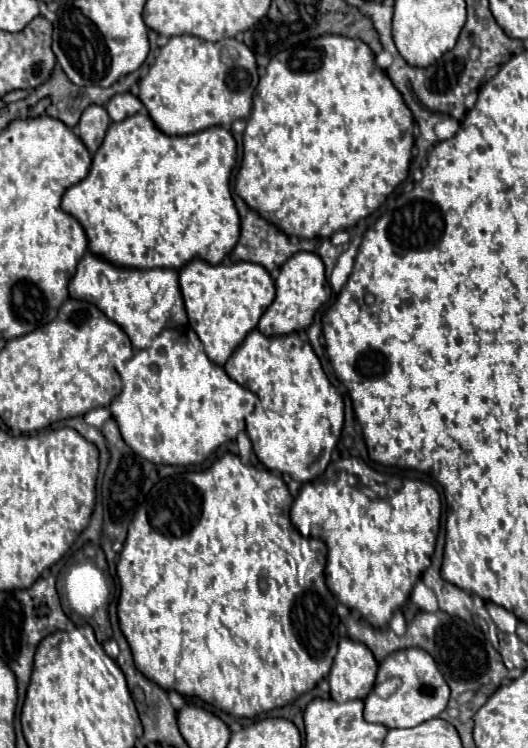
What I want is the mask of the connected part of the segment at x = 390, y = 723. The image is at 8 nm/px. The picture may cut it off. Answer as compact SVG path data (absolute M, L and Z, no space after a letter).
M405 648L405 650L391 652L379 664L377 684L381 684L383 680L387 680L391 676L399 676L403 680L401 688L385 700L379 698L375 692L371 692L365 698L365 710L363 710L363 718L367 722L377 722L387 728L413 728L421 722L437 718L445 710L445 706L449 702L449 686L443 680L435 660L431 660L431 656L427 652L423 652L423 648Z

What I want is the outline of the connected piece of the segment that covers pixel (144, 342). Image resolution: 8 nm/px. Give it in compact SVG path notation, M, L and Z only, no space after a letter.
M87 252L77 266L77 274L69 282L69 296L95 304L111 322L119 324L129 336L133 350L149 348L151 340L165 328L187 324L187 314L179 290L179 274L167 268L119 268Z

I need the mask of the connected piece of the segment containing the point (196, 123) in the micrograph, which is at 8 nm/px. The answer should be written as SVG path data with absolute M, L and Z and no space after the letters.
M173 36L161 48L159 56L151 64L147 76L139 80L139 100L147 108L155 126L167 136L185 136L195 134L211 126L229 128L235 120L245 120L251 114L251 96L257 88L257 64L253 52L235 38L227 42L207 42L197 36Z

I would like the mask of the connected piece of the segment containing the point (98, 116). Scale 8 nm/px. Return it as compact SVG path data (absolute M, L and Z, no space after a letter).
M89 106L81 120L79 120L79 138L83 140L83 144L87 146L87 150L91 154L97 152L99 144L103 142L103 136L107 132L107 126L109 126L109 114L105 112L103 106Z

